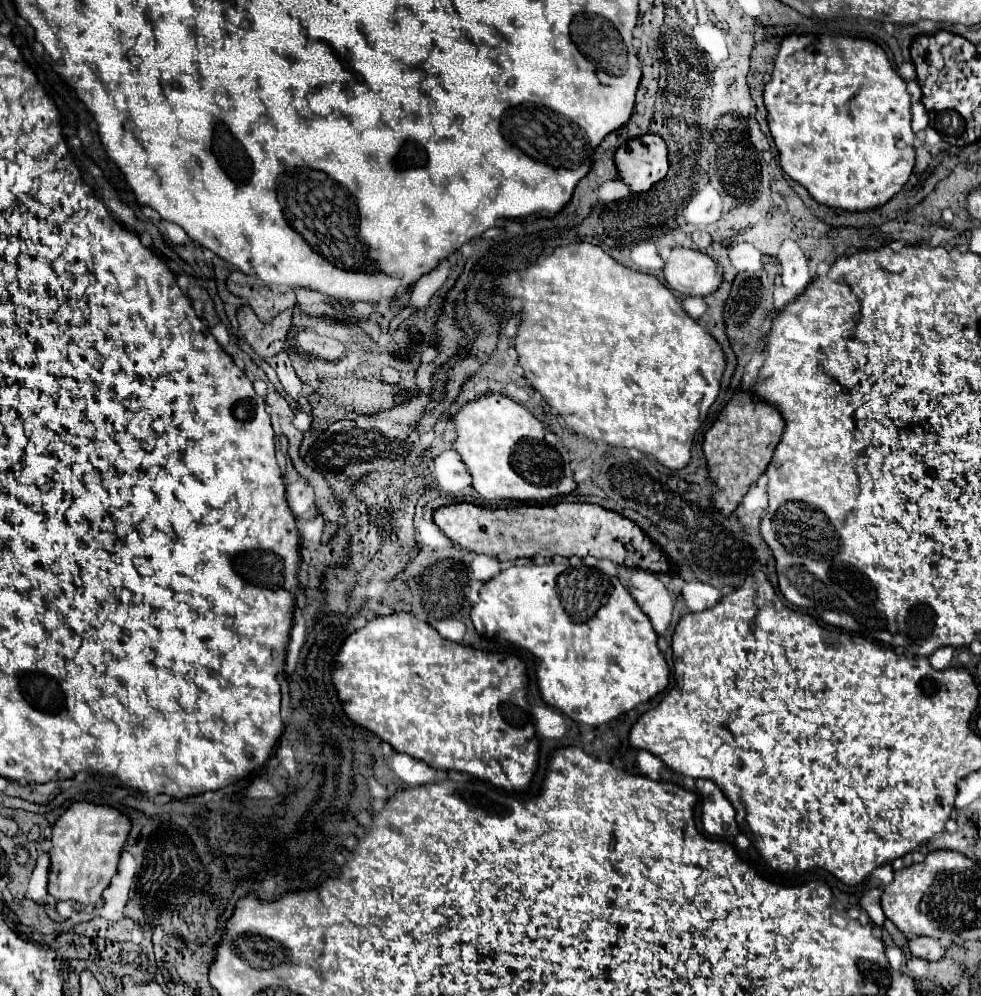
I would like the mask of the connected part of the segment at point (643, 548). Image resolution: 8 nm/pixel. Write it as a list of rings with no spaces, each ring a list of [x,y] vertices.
[[[454,503],[454,505],[444,505],[444,507],[434,509],[434,523],[452,543],[458,543],[472,553],[484,553],[498,561],[512,561],[516,557],[534,557],[534,555],[542,555],[542,557],[592,555],[592,557],[598,557],[598,559],[604,557],[604,559],[610,559],[614,563],[628,565],[628,567],[650,569],[654,573],[676,571],[676,567],[668,563],[668,557],[648,537],[642,537],[642,529],[636,523],[632,523],[630,519],[624,519],[622,515],[614,511],[606,511],[590,503],[560,503],[560,505],[544,505],[544,507],[518,505],[518,507],[508,507],[508,509],[486,509],[474,503]]]

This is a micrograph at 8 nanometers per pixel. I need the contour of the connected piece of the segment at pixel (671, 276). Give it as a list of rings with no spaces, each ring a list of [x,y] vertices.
[[[686,247],[670,251],[662,273],[670,289],[682,295],[710,295],[722,281],[722,273],[706,253]]]

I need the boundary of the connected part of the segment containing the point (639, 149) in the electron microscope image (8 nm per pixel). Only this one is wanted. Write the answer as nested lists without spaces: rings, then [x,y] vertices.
[[[640,135],[628,139],[616,149],[614,163],[620,181],[626,183],[630,191],[648,191],[668,171],[666,141],[658,135]]]

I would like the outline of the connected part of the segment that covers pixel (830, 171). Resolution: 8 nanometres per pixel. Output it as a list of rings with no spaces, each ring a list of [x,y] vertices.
[[[813,34],[808,35],[788,35],[782,39],[780,43],[780,53],[774,61],[774,71],[770,81],[764,87],[764,105],[768,111],[768,127],[772,133],[772,139],[778,147],[780,153],[780,165],[784,169],[784,173],[794,179],[796,183],[800,183],[802,187],[808,189],[808,193],[818,201],[824,203],[828,207],[836,207],[836,209],[844,209],[844,211],[868,211],[868,209],[876,209],[882,207],[888,199],[892,199],[902,185],[908,181],[916,155],[914,155],[914,133],[910,129],[910,95],[906,91],[906,83],[902,81],[902,77],[892,69],[886,53],[882,47],[878,47],[874,41],[870,39],[859,39],[843,36],[821,35],[814,37]]]

